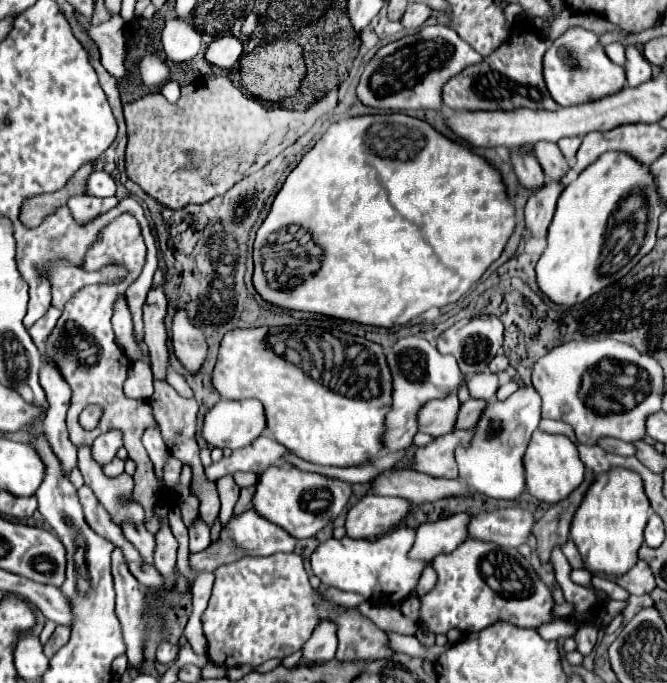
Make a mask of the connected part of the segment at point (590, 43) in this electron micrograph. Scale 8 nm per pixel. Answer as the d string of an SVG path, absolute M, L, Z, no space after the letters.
M569 28L563 36L559 36L551 44L551 48L545 52L543 58L543 74L545 74L547 88L559 106L595 102L611 94L617 94L621 92L621 88L625 88L623 66L613 64L605 54L605 48L599 42L597 34L585 28Z

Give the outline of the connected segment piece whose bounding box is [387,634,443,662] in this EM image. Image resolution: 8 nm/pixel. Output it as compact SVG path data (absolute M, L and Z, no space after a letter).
M387 634L387 636L389 636L389 644L395 652L419 656L419 658L431 660L431 662L443 652L443 648L439 648L439 646L433 646L431 650L425 650L415 636L399 636L399 634Z

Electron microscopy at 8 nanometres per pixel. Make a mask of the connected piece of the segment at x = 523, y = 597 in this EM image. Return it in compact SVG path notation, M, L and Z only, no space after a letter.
M469 538L453 552L435 556L431 566L437 570L439 582L435 590L431 590L421 598L421 618L435 634L447 634L449 628L459 628L461 632L469 634L469 632L483 630L489 624L495 624L497 620L507 620L523 628L537 628L541 624L549 624L555 620L553 616L555 600L549 586L541 580L541 576L535 572L531 562L523 558L515 548L501 548L493 542Z

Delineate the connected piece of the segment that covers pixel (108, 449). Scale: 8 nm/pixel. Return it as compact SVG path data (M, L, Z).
M113 430L113 432L107 432L107 434L101 434L93 446L91 446L91 456L97 464L109 464L113 458L115 458L115 452L117 448L123 446L123 440L121 440L121 432Z

